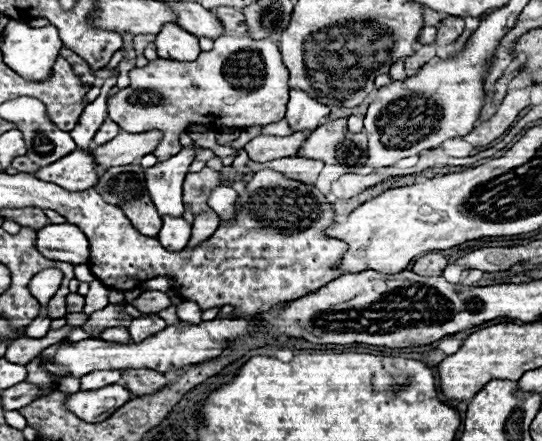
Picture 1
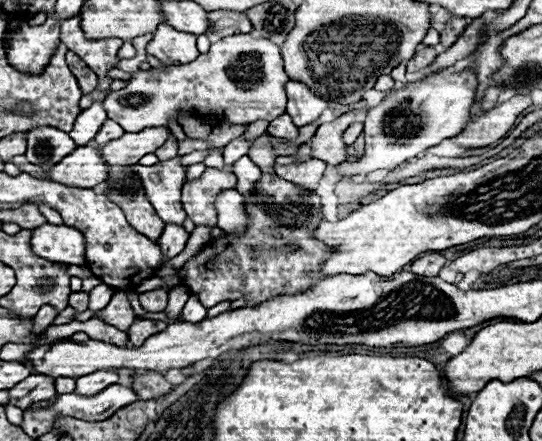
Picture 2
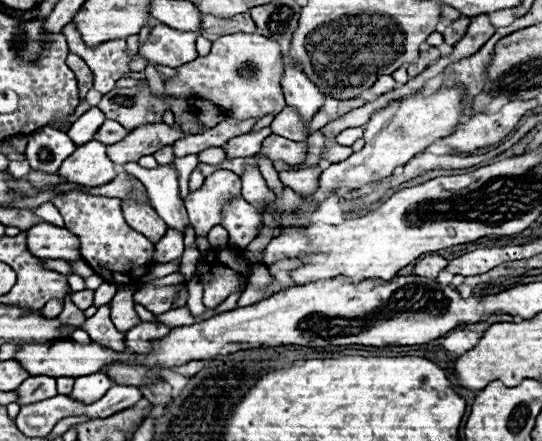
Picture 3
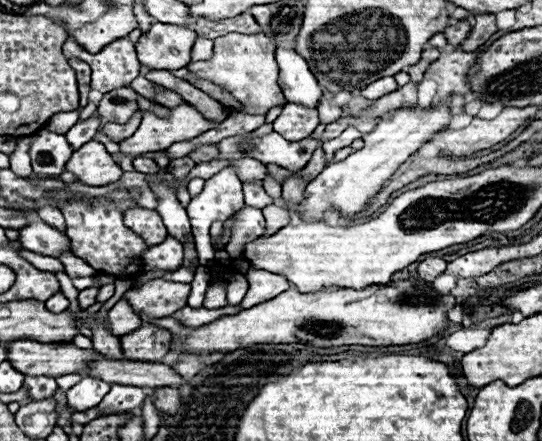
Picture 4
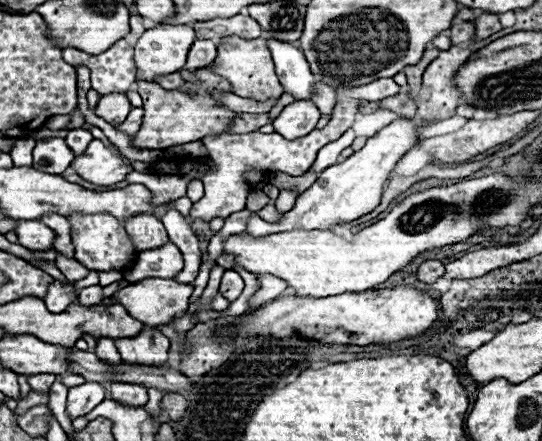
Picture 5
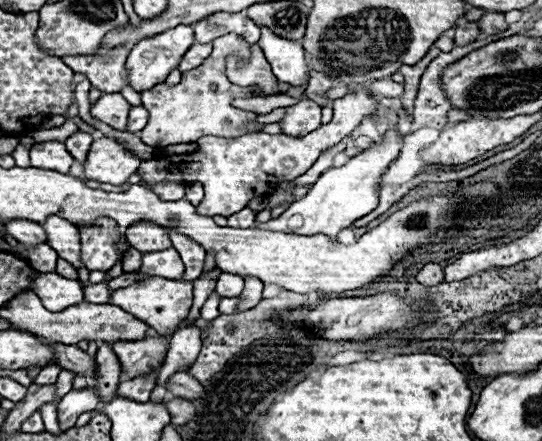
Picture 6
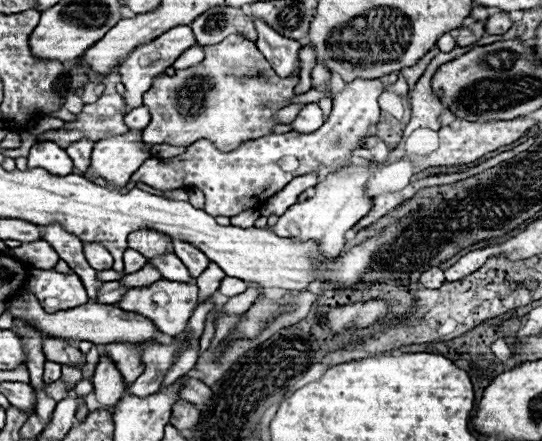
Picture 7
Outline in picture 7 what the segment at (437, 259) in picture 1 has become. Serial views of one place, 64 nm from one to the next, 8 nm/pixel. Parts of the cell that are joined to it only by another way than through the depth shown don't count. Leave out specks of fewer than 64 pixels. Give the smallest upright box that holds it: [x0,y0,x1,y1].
[420,268,444,288]

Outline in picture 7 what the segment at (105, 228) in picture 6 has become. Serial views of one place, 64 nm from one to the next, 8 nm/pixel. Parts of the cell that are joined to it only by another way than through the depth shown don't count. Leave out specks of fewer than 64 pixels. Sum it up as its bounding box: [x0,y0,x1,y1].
[84,242,112,270]

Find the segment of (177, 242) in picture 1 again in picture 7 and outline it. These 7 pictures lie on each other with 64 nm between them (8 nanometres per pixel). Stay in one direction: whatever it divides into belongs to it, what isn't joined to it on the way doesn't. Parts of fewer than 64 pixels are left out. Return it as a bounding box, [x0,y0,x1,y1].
[148,254,192,280]

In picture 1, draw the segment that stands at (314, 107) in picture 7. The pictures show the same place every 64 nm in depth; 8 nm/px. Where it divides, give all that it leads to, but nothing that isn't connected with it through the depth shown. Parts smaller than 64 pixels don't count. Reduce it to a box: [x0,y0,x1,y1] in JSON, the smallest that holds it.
[262,120,292,136]

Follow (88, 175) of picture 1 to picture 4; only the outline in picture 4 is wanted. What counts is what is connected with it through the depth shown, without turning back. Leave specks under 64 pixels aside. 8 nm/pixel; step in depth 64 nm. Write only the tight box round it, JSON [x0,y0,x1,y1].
[64,140,122,186]

